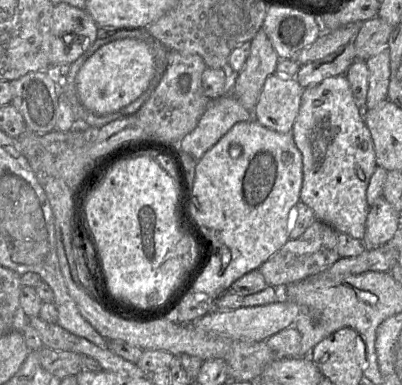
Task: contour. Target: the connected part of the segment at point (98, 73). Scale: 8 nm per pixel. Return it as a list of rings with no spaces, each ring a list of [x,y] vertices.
[[[136,38],[112,41],[100,47],[81,66],[76,76],[79,99],[95,114],[107,115],[120,111],[148,89],[155,70],[156,58],[147,41]]]

